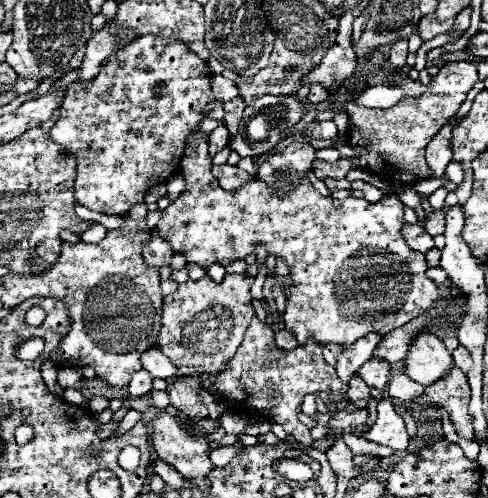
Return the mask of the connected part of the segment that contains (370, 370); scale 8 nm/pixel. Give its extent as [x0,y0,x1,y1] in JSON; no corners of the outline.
[358,360,390,390]

